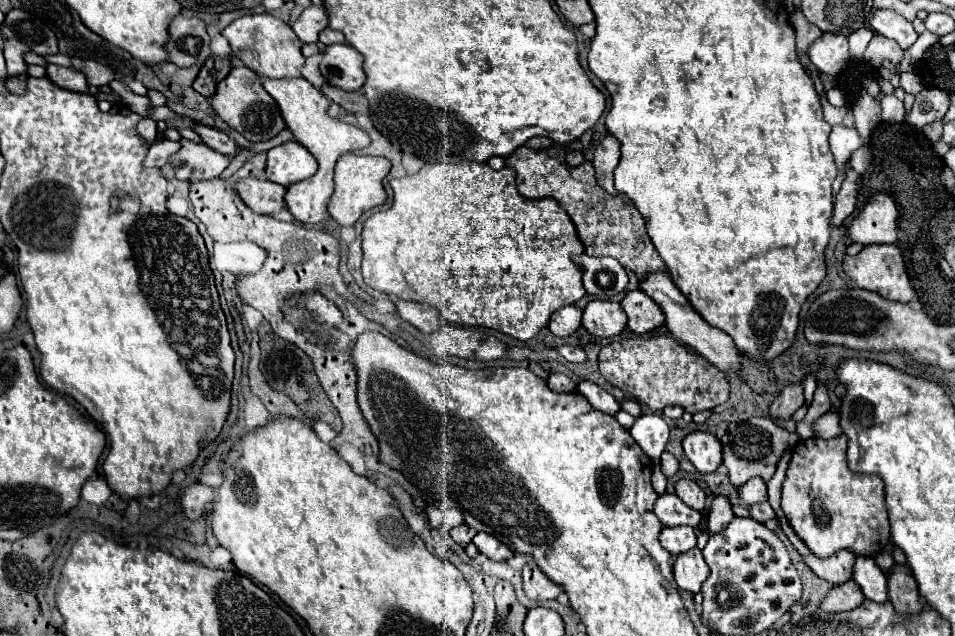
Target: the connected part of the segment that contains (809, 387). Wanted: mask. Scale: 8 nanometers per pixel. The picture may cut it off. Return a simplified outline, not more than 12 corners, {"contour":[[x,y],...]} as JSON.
{"contour":[[808,374],[803,380],[804,398],[811,403],[818,386],[816,376]]}

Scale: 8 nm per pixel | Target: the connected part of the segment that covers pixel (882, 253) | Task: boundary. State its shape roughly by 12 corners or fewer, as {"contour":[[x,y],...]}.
{"contour":[[896,244],[844,258],[858,288],[894,302],[916,300]]}

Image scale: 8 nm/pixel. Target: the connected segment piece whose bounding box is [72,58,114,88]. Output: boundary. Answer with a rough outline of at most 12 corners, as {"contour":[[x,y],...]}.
{"contour":[[72,58],[72,66],[100,88],[114,80],[114,72],[94,60]]}

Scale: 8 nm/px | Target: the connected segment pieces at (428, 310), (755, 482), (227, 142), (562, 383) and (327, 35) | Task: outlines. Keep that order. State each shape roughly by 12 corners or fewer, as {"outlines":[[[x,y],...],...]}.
{"outlines":[[[398,300],[402,320],[424,334],[440,328],[440,312],[428,304]],[[750,478],[738,488],[744,504],[766,502],[766,482]],[[194,124],[194,132],[212,150],[234,156],[236,142],[224,132]],[[550,374],[548,388],[572,392],[576,384],[564,374]],[[324,28],[320,32],[320,42],[342,44],[344,34],[332,28]]]}

